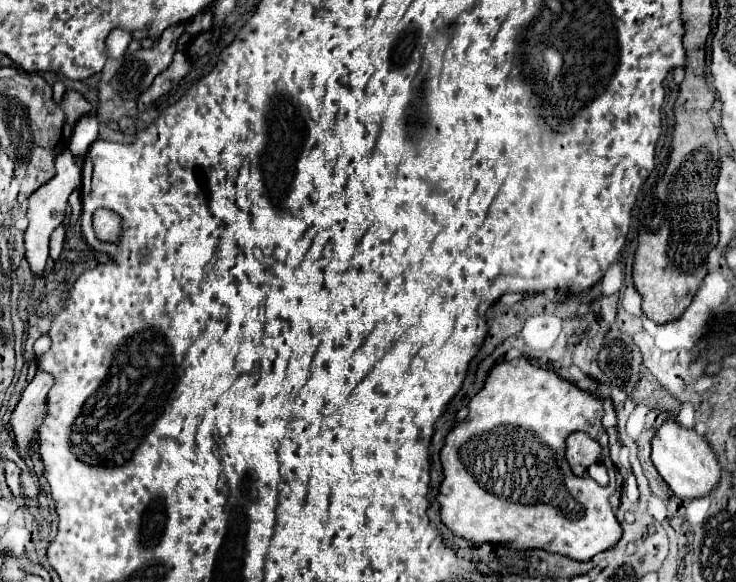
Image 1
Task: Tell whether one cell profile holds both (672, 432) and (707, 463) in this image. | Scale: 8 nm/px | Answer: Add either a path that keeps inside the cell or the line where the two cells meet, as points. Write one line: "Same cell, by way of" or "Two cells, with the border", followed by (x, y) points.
Same cell, by way of (682, 451), (707, 459)

